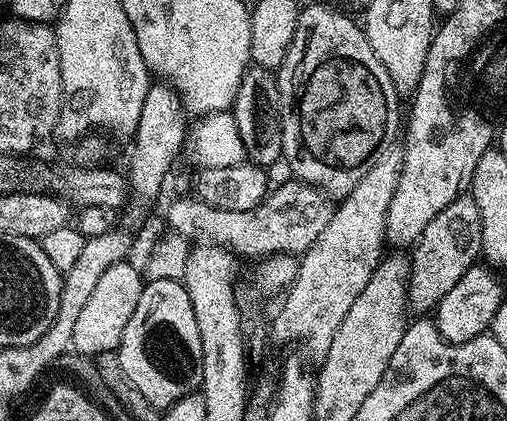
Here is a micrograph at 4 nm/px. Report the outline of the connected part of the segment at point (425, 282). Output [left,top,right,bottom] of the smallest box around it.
[408,195,482,315]

